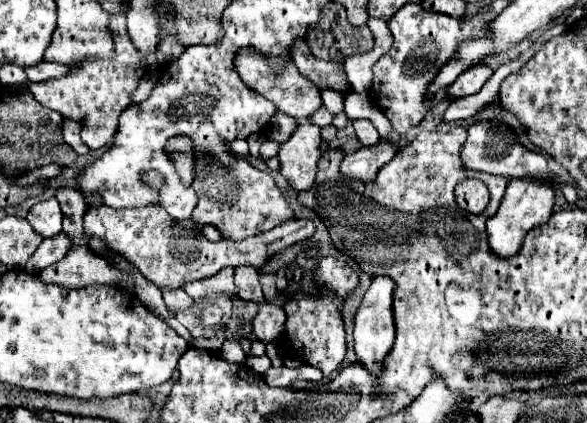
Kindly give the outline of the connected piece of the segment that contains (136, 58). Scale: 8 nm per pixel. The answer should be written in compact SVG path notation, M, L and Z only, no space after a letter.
M112 16L110 24L108 24L108 30L110 30L110 36L112 36L112 42L114 42L114 48L116 48L116 54L112 58L84 56L70 68L70 70L76 70L76 72L70 72L70 74L66 74L62 78L54 78L54 80L30 82L28 84L28 90L32 92L32 96L42 106L46 106L46 108L50 108L54 112L60 112L64 118L70 118L70 120L76 120L76 122L82 124L82 140L88 144L90 150L98 150L98 148L110 144L112 136L116 134L118 116L120 116L120 112L124 108L128 108L132 104L130 94L138 88L138 82L146 72L146 62L144 62L142 54L136 50L136 46L132 44L132 40L130 40L130 34L128 34L128 28L126 28L126 18L124 16Z

